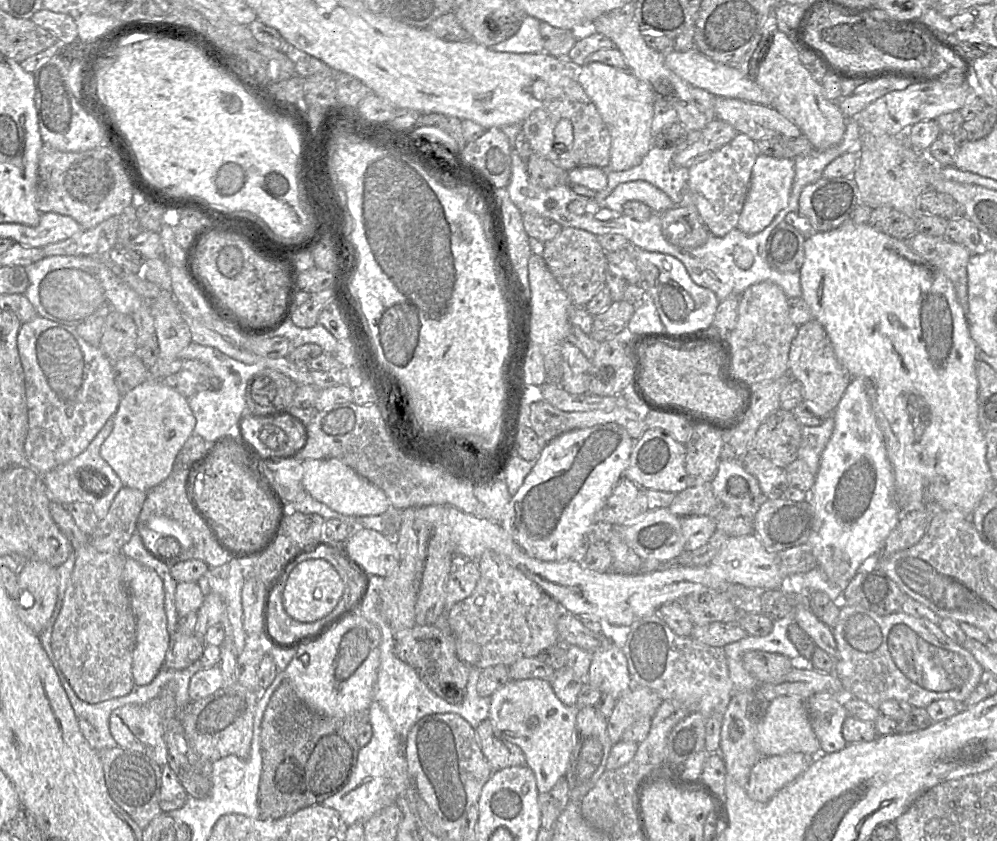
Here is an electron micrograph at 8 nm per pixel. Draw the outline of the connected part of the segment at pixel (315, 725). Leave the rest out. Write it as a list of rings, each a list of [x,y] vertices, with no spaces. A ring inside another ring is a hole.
[[[283,680],[277,689],[273,692],[269,703],[263,714],[261,722],[261,755],[263,759],[263,768],[259,784],[258,792],[258,806],[260,808],[261,817],[258,819],[280,819],[294,814],[295,812],[309,806],[319,805],[325,799],[338,793],[349,781],[354,767],[356,765],[359,747],[357,744],[357,735],[360,726],[368,723],[368,710],[367,712],[358,712],[344,718],[330,718],[323,716],[313,709],[311,709],[296,693],[292,684],[288,680]]]

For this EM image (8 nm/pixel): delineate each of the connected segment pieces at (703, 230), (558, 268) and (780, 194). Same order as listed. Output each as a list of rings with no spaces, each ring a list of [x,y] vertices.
[[[676,205],[659,214],[665,239],[684,249],[704,245],[710,235],[696,208]]]
[[[562,228],[561,232],[542,246],[536,246],[548,269],[567,292],[574,306],[586,306],[600,288],[605,285],[608,262],[606,252],[597,236],[577,228]]]
[[[758,156],[752,169],[749,190],[737,228],[747,235],[754,235],[768,227],[777,214],[787,206],[794,177],[794,159]]]

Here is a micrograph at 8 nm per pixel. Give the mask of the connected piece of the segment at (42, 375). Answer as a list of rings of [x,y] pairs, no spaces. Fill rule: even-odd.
[[[37,316],[22,324],[17,347],[24,371],[28,413],[24,452],[28,466],[42,476],[75,458],[88,447],[107,420],[114,416],[121,394],[114,382],[113,363],[98,346],[81,338],[74,327]]]

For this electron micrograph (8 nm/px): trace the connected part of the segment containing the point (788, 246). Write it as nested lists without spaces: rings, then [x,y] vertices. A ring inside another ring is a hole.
[[[781,222],[770,234],[766,244],[768,265],[783,273],[800,271],[803,266],[805,237],[786,222]]]

